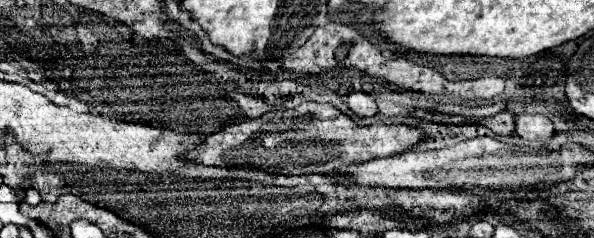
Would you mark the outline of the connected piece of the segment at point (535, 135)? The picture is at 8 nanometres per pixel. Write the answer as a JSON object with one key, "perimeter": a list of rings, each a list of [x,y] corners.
{"perimeter":[[[516,114],[516,134],[526,138],[532,144],[544,144],[546,138],[554,132],[552,122],[544,114]]]}

